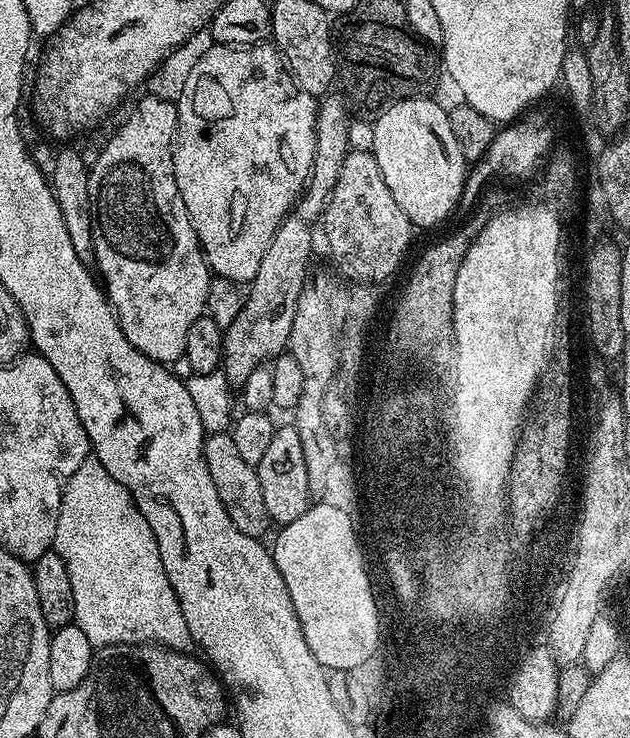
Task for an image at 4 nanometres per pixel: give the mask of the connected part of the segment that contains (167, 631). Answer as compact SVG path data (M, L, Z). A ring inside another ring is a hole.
M89 458L74 470L74 474L66 482L64 493L60 499L60 513L58 514L58 526L54 534L52 548L66 562L66 574L70 574L70 586L74 590L74 610L71 615L74 623L90 638L90 642L97 649L105 648L111 644L130 644L139 646L155 642L157 645L172 649L173 652L183 653L193 647L192 635L186 626L186 618L182 618L182 606L174 594L174 586L170 586L170 578L166 578L166 570L162 566L162 558L158 554L158 542L154 538L154 530L150 530L150 522L146 522L144 515L138 510L138 506L133 502L132 495L126 490L122 482L118 482L94 458Z

